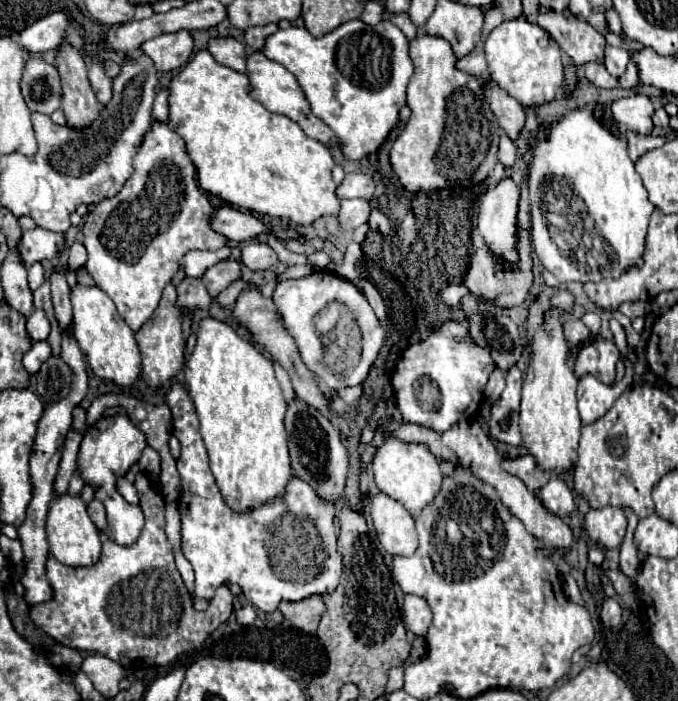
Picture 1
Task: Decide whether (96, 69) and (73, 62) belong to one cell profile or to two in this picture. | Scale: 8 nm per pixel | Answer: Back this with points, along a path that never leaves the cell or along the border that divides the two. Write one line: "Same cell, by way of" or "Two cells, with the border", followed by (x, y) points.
Two cells, with the border (89, 64), (87, 69), (87, 77), (88, 80), (90, 80), (92, 88), (94, 89), (98, 102), (100, 102), (102, 106)

